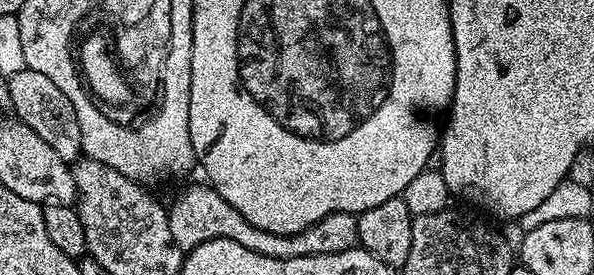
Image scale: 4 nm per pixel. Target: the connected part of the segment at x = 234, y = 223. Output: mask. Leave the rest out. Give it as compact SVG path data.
M209 184L190 185L169 206L168 227L172 227L172 239L176 239L176 247L189 251L200 247L200 243L208 243L212 239L232 239L232 243L240 243L240 247L248 247L248 251L260 251L260 255L270 255L272 259L300 259L304 255L332 255L340 251L348 251L358 245L358 218L353 213L329 213L299 233L292 235L272 235L272 231L260 231L260 227L252 227L244 215L228 199L224 199Z

